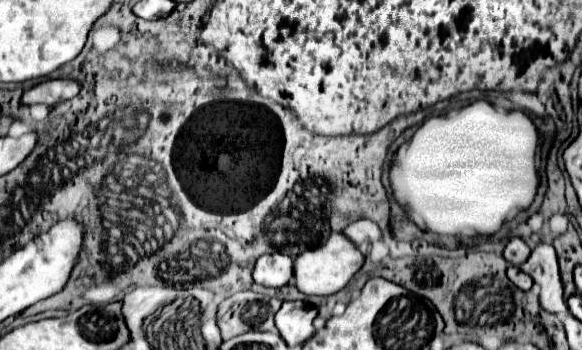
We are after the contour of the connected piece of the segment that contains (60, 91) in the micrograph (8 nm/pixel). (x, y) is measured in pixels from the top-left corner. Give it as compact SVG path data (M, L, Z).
M49 79L49 81L39 83L33 89L25 91L21 101L23 101L23 105L33 105L33 103L55 105L59 101L73 99L79 91L81 91L81 83L75 79Z

